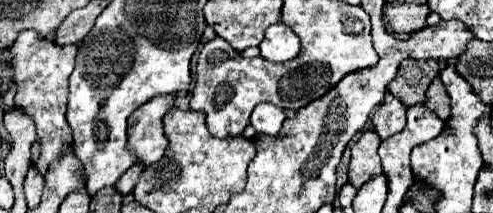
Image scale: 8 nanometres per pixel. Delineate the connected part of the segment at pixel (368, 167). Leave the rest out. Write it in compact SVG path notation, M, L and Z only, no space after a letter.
M365 130L361 138L353 144L351 164L349 164L349 182L355 188L361 188L371 178L383 174L379 154L377 154L379 144L381 144L381 138L373 130Z

